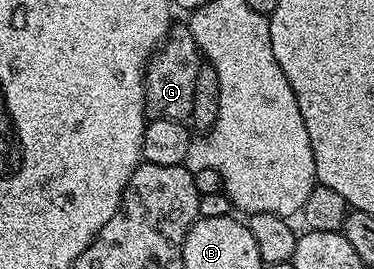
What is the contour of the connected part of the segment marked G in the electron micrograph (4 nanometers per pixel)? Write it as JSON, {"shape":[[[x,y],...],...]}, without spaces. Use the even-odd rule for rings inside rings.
{"shape":[[[187,25],[173,26],[168,33],[168,38],[160,44],[158,50],[148,61],[148,69],[144,72],[144,105],[147,114],[152,119],[178,119],[187,120],[194,109],[195,78],[198,77],[198,69],[202,65],[202,56],[199,47],[194,41]]]}

